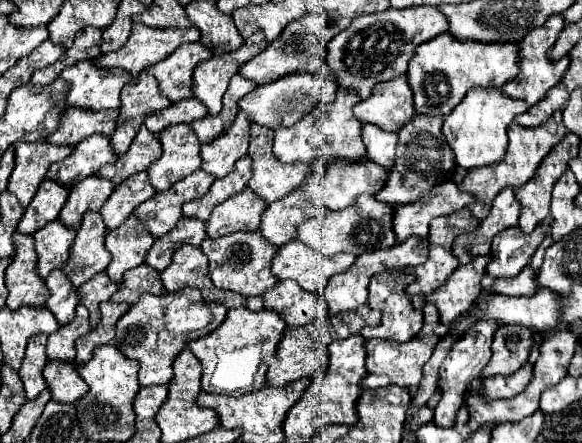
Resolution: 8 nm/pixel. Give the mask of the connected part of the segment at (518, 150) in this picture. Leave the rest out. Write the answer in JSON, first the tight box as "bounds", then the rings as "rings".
{"bounds":[460,109,566,221],"rings":[[[558,109],[544,125],[538,125],[538,127],[522,127],[518,123],[512,123],[510,129],[508,129],[508,149],[506,149],[506,155],[500,163],[496,165],[486,165],[486,167],[478,167],[474,171],[470,171],[464,179],[464,183],[460,185],[462,191],[468,191],[476,197],[476,203],[470,205],[470,211],[476,213],[476,217],[482,221],[488,211],[490,211],[490,205],[492,205],[492,199],[504,189],[504,187],[520,187],[524,185],[526,181],[530,181],[530,177],[536,173],[540,161],[548,155],[548,151],[558,143],[562,141],[566,135],[566,127],[562,123],[562,111]]]}

